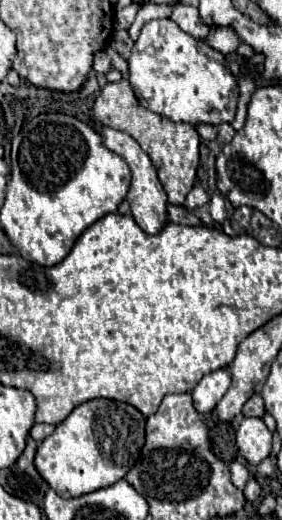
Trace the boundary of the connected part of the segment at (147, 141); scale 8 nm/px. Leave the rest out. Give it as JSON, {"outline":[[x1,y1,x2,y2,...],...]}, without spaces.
{"outline":[[121,78,119,82,107,82,95,100,93,112,95,112,95,118,103,126,127,132,141,144,141,148,149,154,153,166,159,172,159,180,169,196,169,202,183,204,187,192,193,188,196,182,199,166,199,140,201,138,199,138,195,126,185,124,185,122,171,122,171,120,143,108,137,102,127,78]]}

